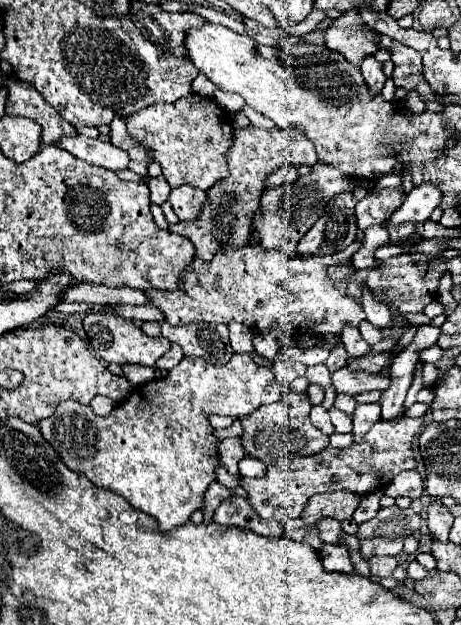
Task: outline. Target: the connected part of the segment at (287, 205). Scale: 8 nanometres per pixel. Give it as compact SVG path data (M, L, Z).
M318 160L312 166L310 174L300 176L286 186L276 186L274 190L262 192L262 198L260 198L262 214L258 214L258 218L252 224L254 234L258 234L258 244L266 250L274 248L284 252L288 258L296 258L298 242L302 240L306 230L310 230L314 222L318 222L318 218L322 216L322 210L326 208L326 202L334 194L340 194L352 188L354 188L354 182L350 182L350 178L346 178L338 168Z

